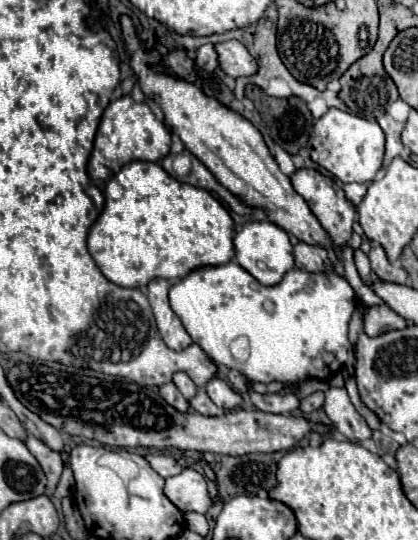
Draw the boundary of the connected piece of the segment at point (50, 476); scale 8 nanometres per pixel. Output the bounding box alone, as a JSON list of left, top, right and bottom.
[25,436,63,488]

